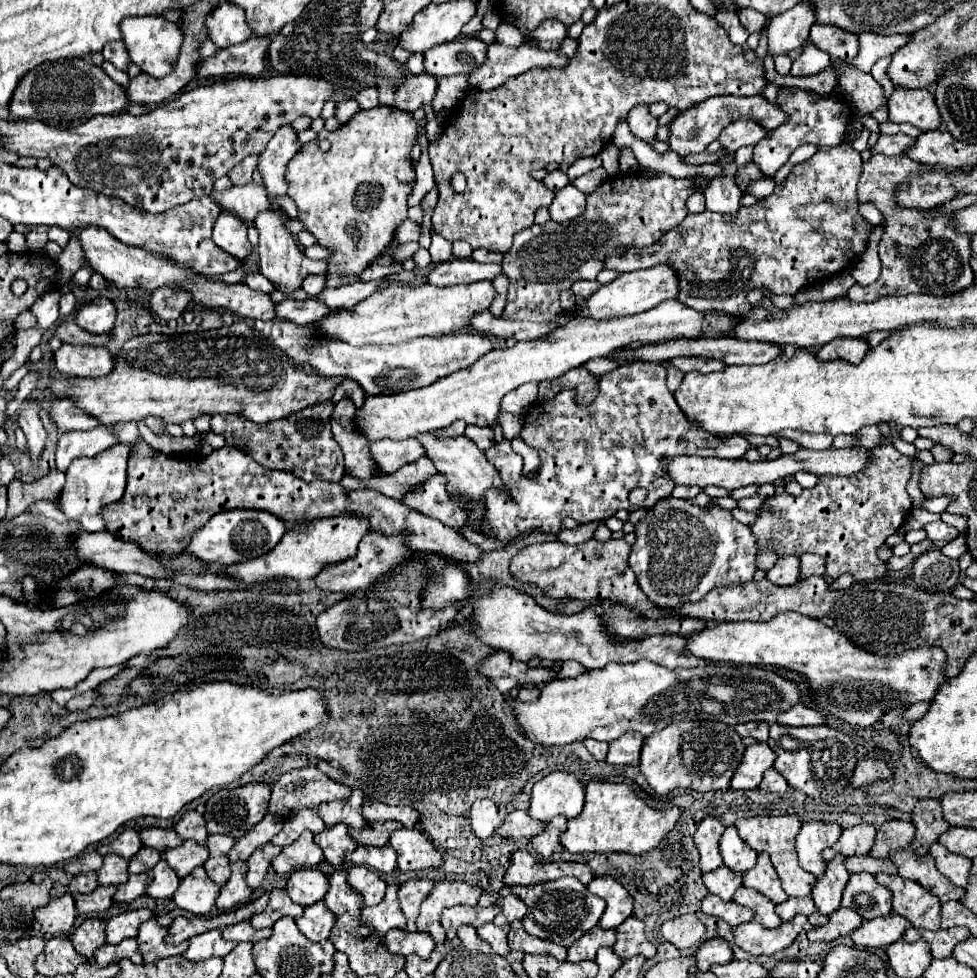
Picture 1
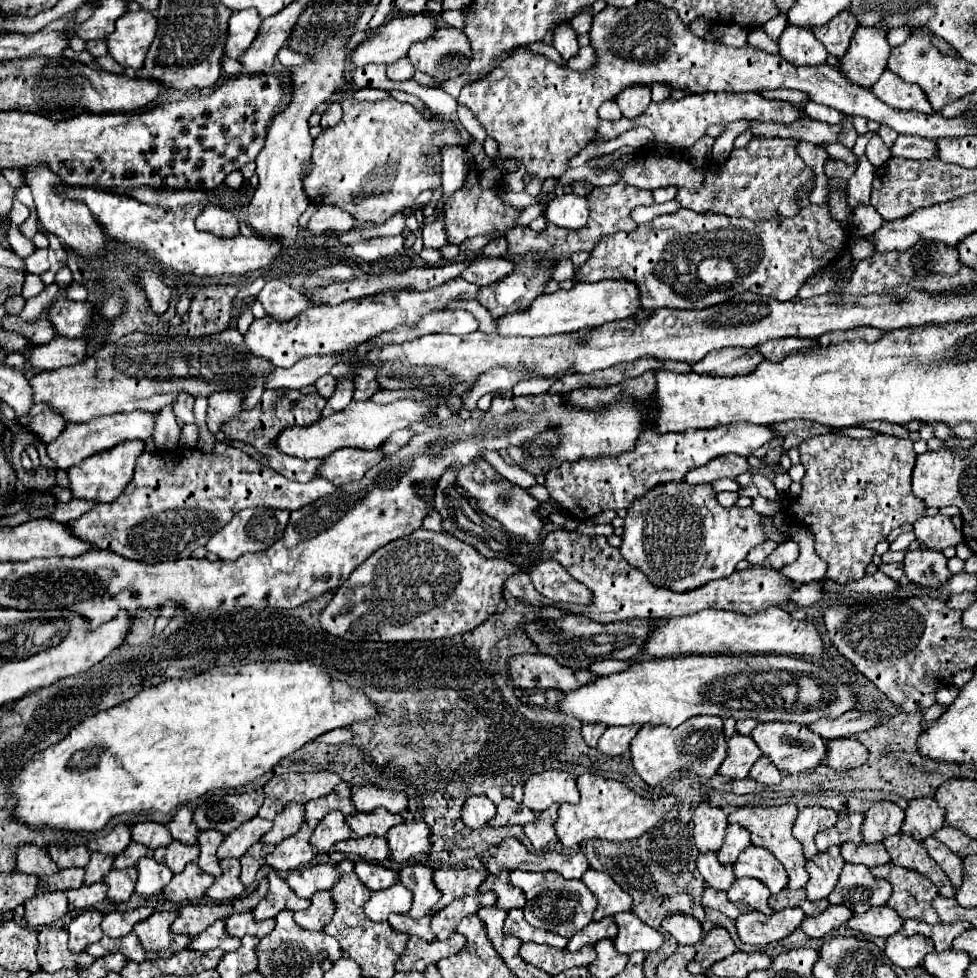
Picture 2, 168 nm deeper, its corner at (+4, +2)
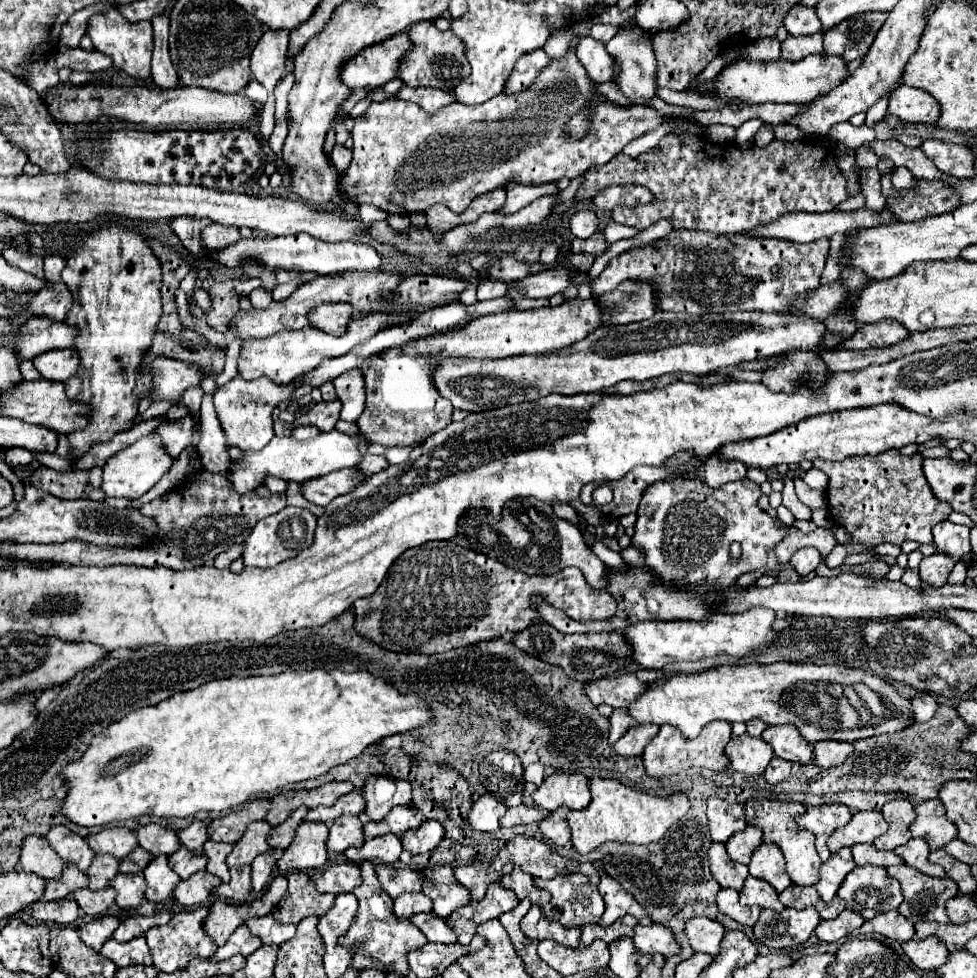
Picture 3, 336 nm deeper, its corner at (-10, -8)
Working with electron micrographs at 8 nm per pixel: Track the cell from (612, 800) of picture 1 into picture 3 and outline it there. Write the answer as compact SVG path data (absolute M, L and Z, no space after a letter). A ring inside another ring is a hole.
M594 776L590 780L590 792L592 792L592 802L582 810L576 812L570 810L566 816L566 822L572 832L572 844L580 854L588 854L608 840L630 842L630 844L656 842L674 824L674 814L686 814L690 808L690 802L682 792L676 792L668 798L650 796L630 786L624 786L614 778Z

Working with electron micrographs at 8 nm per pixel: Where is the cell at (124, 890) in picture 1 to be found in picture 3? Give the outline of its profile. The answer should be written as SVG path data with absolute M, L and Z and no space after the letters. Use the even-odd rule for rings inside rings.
M116 874L110 886L116 890L116 904L120 908L134 908L144 898L146 880L144 874Z

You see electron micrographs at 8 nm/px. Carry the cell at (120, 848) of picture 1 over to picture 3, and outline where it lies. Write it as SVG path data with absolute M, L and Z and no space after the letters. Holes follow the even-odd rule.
M106 828L106 830L100 830L96 834L90 834L86 838L88 846L94 850L94 852L108 852L112 856L116 856L118 860L126 858L136 846L138 846L138 840L136 840L136 834L128 828Z

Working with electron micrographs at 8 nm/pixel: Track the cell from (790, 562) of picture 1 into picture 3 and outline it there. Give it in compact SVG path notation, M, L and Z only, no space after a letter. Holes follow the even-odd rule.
M800 548L800 550L792 556L790 564L796 568L796 572L798 572L800 576L808 576L808 574L814 572L816 566L820 564L820 552L818 552L816 548Z

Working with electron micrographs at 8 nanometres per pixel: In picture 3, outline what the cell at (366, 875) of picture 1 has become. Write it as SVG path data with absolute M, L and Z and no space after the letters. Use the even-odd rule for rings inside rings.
M376 866L376 874L382 882L382 888L392 896L400 896L404 892L420 892L422 890L422 876L418 870L410 868L394 868L394 866Z

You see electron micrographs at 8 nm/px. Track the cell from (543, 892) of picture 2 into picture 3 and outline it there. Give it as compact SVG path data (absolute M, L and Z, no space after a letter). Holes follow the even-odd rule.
M564 874L564 876L556 876L552 880L534 878L534 884L538 888L550 892L552 898L542 910L550 920L560 922L564 928L574 928L574 926L582 928L586 924L594 924L604 914L604 900L602 900L602 896L598 892L598 886L592 884L584 874Z

